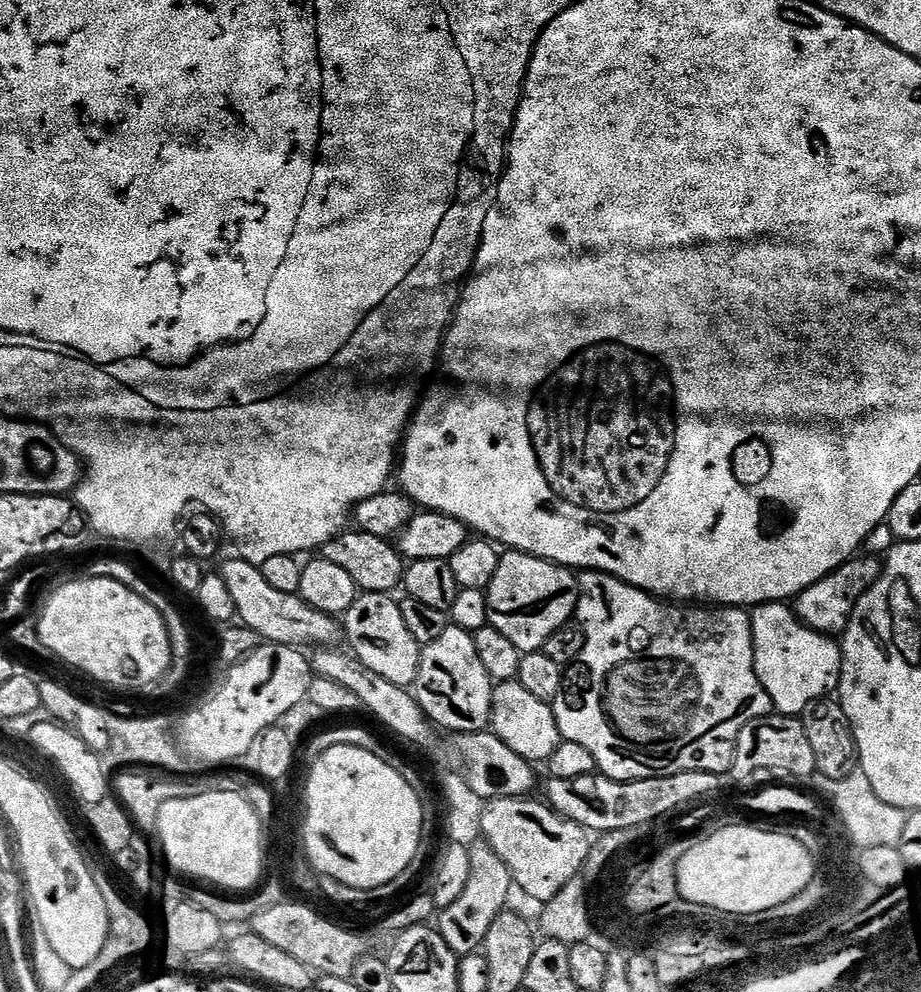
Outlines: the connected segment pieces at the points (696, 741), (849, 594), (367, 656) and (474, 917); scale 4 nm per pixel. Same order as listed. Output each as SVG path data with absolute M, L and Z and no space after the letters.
M584 570L579 573L578 579L580 601L576 603L575 619L584 630L584 649L579 659L579 663L584 664L584 673L581 676L569 675L558 698L551 701L552 713L556 716L561 737L570 742L578 742L578 746L586 746L586 750L594 754L597 769L611 780L641 780L687 772L731 773L738 734L742 734L750 722L773 711L770 694L762 686L754 666L751 615L740 606L681 606L676 602L665 602L653 593L645 592L643 588L636 588L625 580L619 580L617 576L611 576L609 572Z
M853 555L851 560L845 560L828 576L823 576L814 582L806 591L800 593L794 600L794 611L808 627L815 632L825 634L842 634L848 629L850 618L854 614L854 606L866 594L866 590L874 582L878 582L882 571L882 560L879 555Z
M364 592L363 594L357 595L356 601L350 605L348 611L342 616L342 626L346 631L346 640L348 636L349 645L347 644L347 647L356 659L361 660L370 670L374 670L374 674L382 674L382 678L386 678L390 682L394 682L399 688L408 688L409 686L415 685L416 675L420 672L420 654L422 646L416 641L414 634L410 634L410 629L406 626L406 618L402 618L402 610L400 609L399 603L397 603L395 599L393 601L391 599L393 599L393 597L389 595L389 593Z
M491 846L473 847L470 856L470 878L461 897L449 908L443 909L444 916L438 923L440 937L450 946L450 950L461 957L470 955L483 945L490 926L505 911L509 903L507 894L514 883L508 864Z

